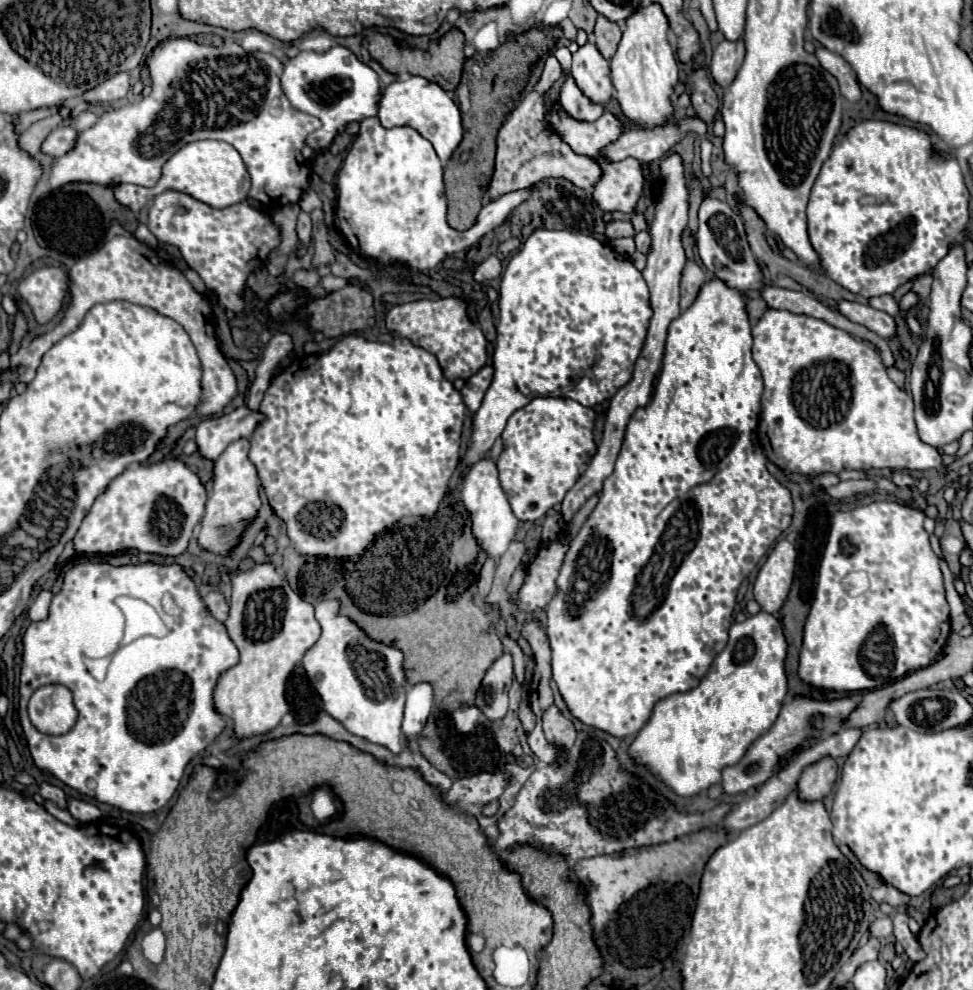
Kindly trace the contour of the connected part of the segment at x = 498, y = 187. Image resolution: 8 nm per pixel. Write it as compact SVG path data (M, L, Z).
M551 54L545 62L545 70L539 78L539 82L529 90L529 94L523 98L523 102L513 110L509 120L501 126L497 136L497 158L495 158L495 174L491 178L487 196L489 200L495 200L499 194L527 188L531 184L537 184L549 176L553 178L567 178L579 188L593 188L603 174L603 170L597 166L595 160L587 156L579 156L571 152L569 144L559 140L555 132L551 132L551 124L547 124L547 108L545 108L545 94L549 88L561 78L561 66L557 58Z

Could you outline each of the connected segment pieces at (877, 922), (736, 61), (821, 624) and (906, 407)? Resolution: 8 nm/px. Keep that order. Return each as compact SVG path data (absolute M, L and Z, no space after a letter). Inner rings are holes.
M877 916L871 922L869 932L871 932L873 938L887 938L887 936L891 936L891 928L893 928L893 924L891 924L889 916Z
M723 40L721 44L717 44L709 64L713 80L723 88L731 86L731 80L735 80L735 72L739 72L739 64L743 64L743 56L745 56L743 40L739 42Z
M873 502L851 512L837 512L831 518L815 600L799 652L799 678L805 684L831 692L875 690L937 660L951 634L951 624L939 558L931 550L923 518L921 510L897 502ZM841 540L855 540L855 552L845 554Z
M767 308L751 330L753 360L763 376L759 412L759 442L765 456L783 472L821 474L841 470L939 470L943 466L937 448L923 444L913 420L911 396L887 376L879 352L867 342L827 324L825 320Z

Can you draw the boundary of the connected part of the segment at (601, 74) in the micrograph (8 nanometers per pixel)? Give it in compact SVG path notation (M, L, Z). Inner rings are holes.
M585 44L573 54L571 76L577 88L593 104L607 106L611 102L615 88L611 84L609 62L601 56L601 52L593 44Z

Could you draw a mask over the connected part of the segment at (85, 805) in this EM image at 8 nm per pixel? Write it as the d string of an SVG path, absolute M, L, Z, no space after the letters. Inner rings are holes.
M69 798L67 810L77 822L93 822L93 820L101 818L101 810L95 804L91 804L87 800L79 800L79 798Z

